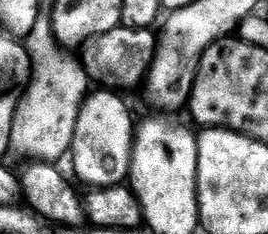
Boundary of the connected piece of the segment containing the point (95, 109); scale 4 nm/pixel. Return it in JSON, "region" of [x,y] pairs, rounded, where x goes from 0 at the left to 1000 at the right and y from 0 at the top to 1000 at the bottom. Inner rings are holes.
{"region":[[[418,389],[347,393],[302,457],[276,543],[272,611],[261,650],[261,692],[284,718],[284,739],[317,774],[328,799],[433,799],[474,778],[493,714],[493,624],[500,615],[500,551],[493,568],[493,483],[459,432],[459,410]]]}

